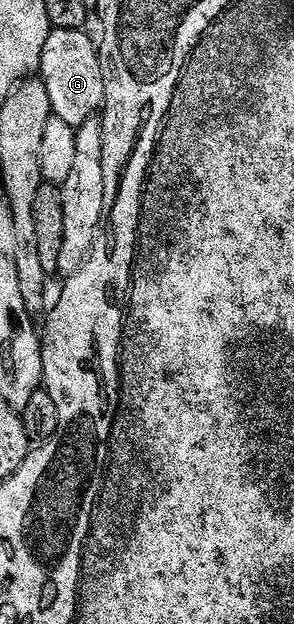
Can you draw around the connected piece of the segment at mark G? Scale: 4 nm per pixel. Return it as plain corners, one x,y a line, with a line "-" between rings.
53,28
47,38
47,46
43,46
43,58
39,69
40,79
49,85
53,115
63,118
63,122
76,129
82,128
88,120
94,119
105,106
107,72
104,67
101,69
101,56
97,53
97,44
87,33
88,31
80,28
75,30

